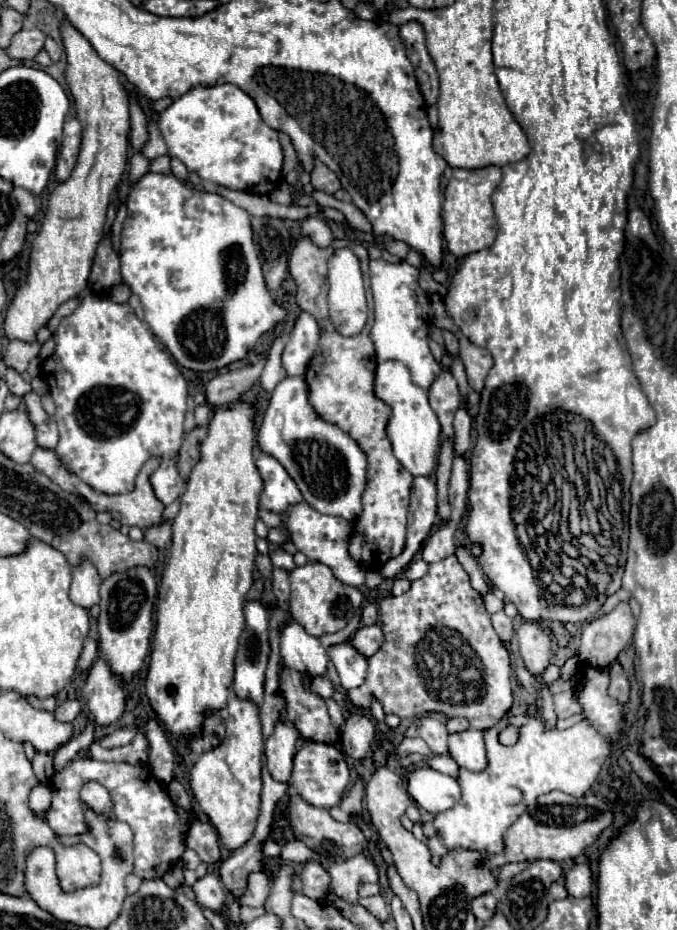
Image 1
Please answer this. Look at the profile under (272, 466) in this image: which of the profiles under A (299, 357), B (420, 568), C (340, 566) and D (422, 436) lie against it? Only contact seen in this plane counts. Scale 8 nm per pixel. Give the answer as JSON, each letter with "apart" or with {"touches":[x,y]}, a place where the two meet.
{"A":"apart","B":"apart","C":{"touches":[294,505]},"D":"apart"}

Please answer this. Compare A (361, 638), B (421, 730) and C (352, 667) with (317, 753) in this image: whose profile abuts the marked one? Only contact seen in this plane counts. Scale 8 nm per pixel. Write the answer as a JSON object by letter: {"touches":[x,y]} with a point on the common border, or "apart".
{"A":"apart","B":"apart","C":"apart"}

